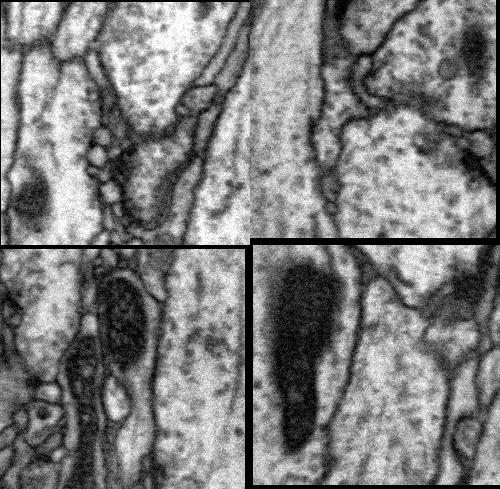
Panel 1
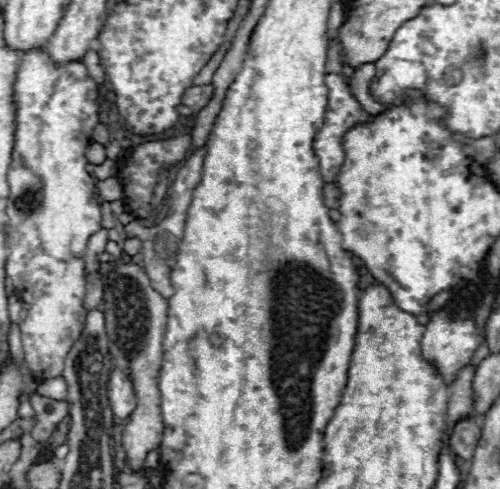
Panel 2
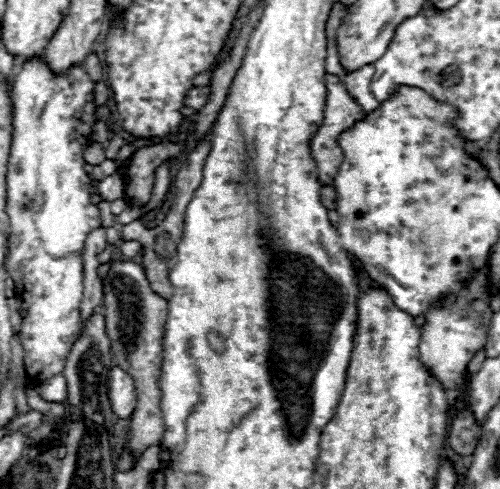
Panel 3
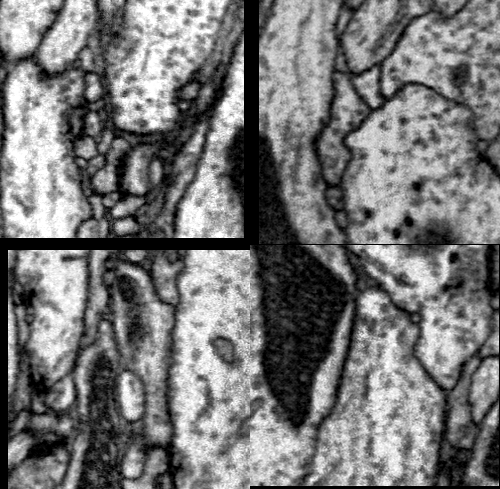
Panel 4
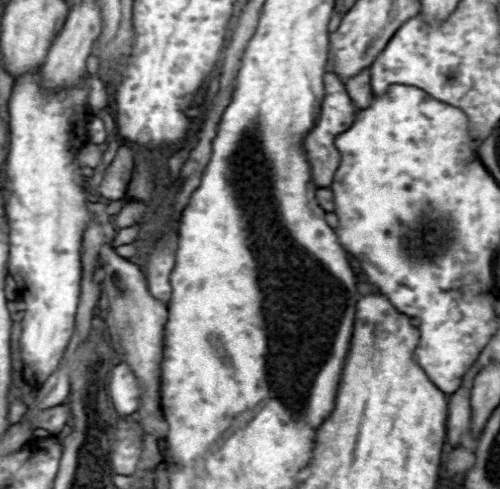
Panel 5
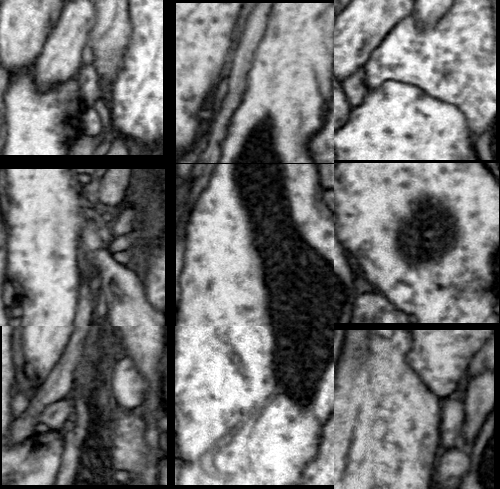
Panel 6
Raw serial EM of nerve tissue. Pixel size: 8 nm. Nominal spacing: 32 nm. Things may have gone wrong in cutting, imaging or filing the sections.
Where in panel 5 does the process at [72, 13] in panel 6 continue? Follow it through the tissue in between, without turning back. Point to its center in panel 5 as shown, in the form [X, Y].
[66, 63]

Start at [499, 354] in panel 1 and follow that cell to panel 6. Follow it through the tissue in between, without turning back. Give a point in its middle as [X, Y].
[483, 395]

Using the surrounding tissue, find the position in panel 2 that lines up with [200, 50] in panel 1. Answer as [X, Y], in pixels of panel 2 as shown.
[199, 48]

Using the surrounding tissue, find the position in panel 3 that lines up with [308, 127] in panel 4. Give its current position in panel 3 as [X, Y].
[300, 128]

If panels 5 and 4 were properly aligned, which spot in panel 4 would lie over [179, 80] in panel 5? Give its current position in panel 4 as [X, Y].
[173, 73]

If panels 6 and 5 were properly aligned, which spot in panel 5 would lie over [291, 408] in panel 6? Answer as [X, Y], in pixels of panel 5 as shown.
[283, 412]

